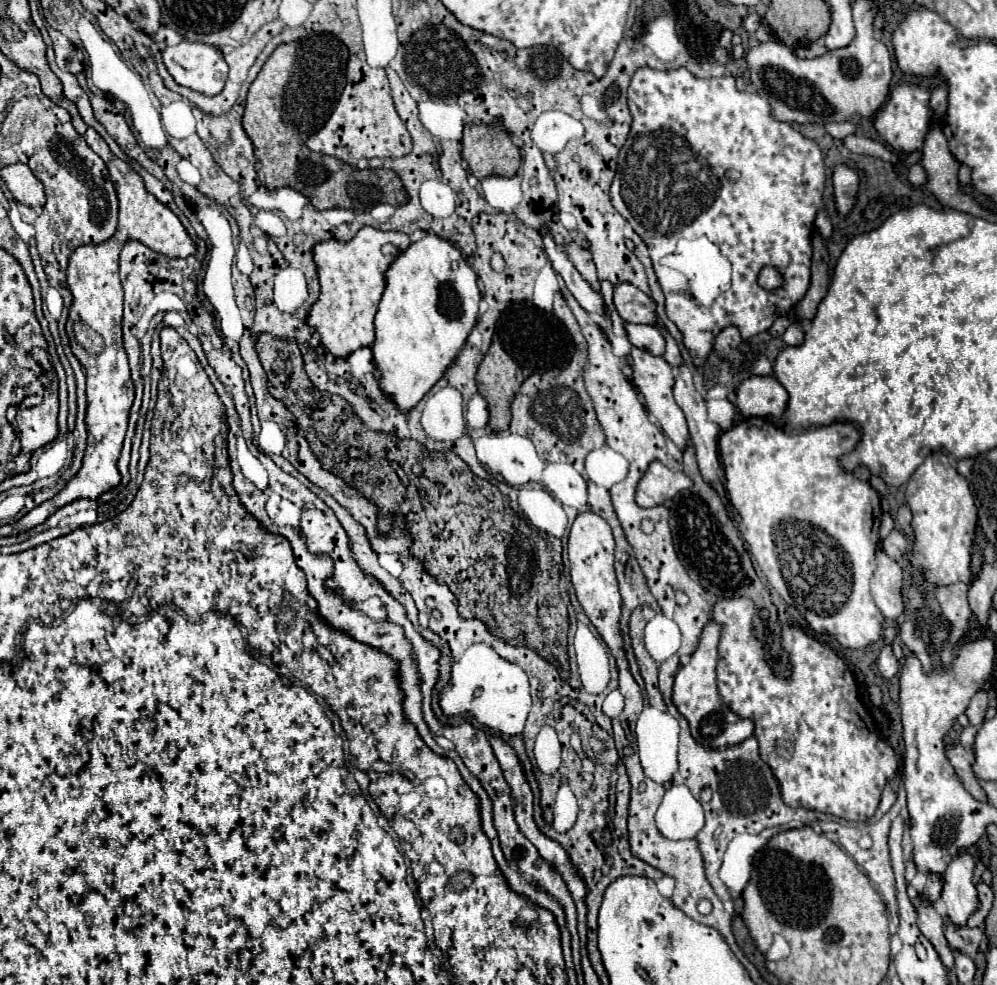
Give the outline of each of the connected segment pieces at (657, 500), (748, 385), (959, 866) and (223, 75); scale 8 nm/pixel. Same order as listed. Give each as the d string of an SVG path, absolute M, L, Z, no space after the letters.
M654 461L636 489L636 503L640 507L656 507L672 499L676 493L688 489L692 481L682 471L672 471Z
M750 377L738 385L736 403L744 417L782 417L788 405L788 391L776 377Z
M968 851L952 857L944 873L942 899L946 903L946 915L956 925L966 925L968 917L978 909L978 891L972 883L974 857Z
M182 41L174 47L168 47L162 57L176 83L204 95L218 95L224 89L228 79L228 63L216 47Z

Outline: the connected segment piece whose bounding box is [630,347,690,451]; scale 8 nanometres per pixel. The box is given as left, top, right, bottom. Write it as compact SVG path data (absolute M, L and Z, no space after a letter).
M632 347L630 359L632 359L632 369L634 369L634 385L638 387L640 395L644 397L644 405L646 405L648 413L656 419L660 429L674 441L674 445L680 451L684 451L690 445L690 433L688 433L686 417L684 417L682 409L676 405L674 395L672 395L674 369L664 361L664 357L656 357L656 355L648 353L648 351L640 351L638 347Z

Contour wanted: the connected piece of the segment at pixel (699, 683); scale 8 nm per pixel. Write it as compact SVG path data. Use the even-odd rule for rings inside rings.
M710 621L710 625L704 627L700 635L700 645L692 653L692 659L688 665L682 665L674 679L674 705L678 711L688 719L692 737L700 745L708 747L730 747L738 745L744 739L748 739L754 733L754 723L750 719L738 717L728 705L724 705L718 687L716 687L716 663L718 663L718 641L722 635L722 625L716 621Z

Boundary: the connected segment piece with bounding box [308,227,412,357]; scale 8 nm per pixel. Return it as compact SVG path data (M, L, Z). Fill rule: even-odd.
M362 227L348 243L332 239L314 247L314 261L320 275L320 297L308 315L308 325L322 335L322 345L334 357L346 357L356 349L374 343L374 315L386 287L386 271L396 257L384 253L388 243L404 251L412 241L406 233Z

